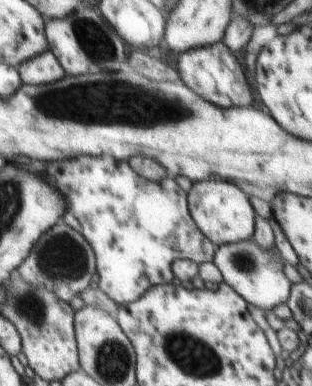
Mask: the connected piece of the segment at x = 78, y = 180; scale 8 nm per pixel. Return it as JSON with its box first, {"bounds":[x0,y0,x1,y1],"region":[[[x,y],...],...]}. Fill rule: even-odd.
{"bounds":[46,157,218,306],"region":[[[80,157],[48,163],[46,177],[50,177],[50,181],[62,189],[62,195],[70,205],[64,221],[79,231],[95,251],[98,287],[120,306],[138,301],[154,286],[171,284],[175,277],[173,263],[177,259],[190,260],[198,265],[214,262],[218,247],[194,221],[189,192],[170,175],[161,182],[152,181],[140,177],[128,161],[116,163],[114,157]]]}

